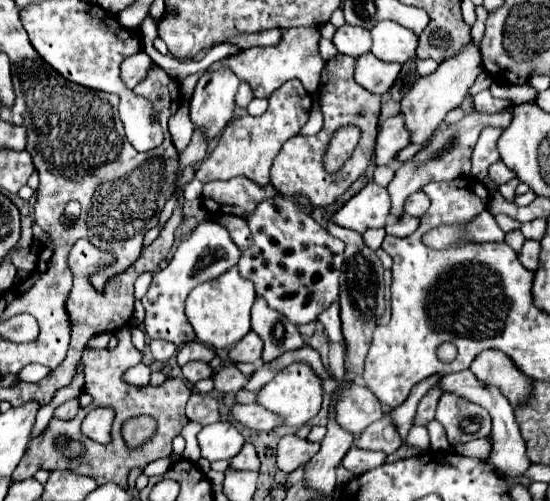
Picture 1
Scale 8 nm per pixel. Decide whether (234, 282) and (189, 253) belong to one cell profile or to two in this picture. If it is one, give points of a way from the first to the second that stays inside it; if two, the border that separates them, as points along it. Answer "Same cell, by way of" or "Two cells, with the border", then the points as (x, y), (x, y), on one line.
Two cells, with the border (196, 339), (195, 331), (185, 314), (187, 296), (193, 288), (218, 278), (221, 274), (228, 272), (233, 266), (237, 265)

